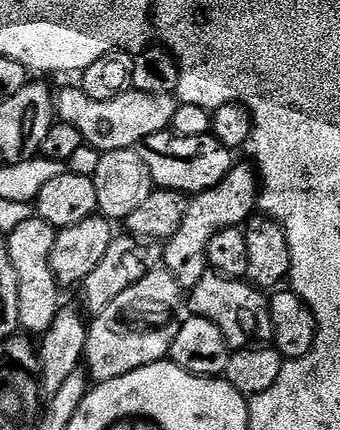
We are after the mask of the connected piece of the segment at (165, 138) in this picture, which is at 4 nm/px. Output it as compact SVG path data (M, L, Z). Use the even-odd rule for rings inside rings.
M168 130L149 134L137 145L137 151L141 162L149 166L149 174L152 181L160 189L167 189L170 192L180 192L184 194L198 194L217 186L225 174L233 167L232 149L226 146L214 136L208 134L201 138L185 138L177 136Z

